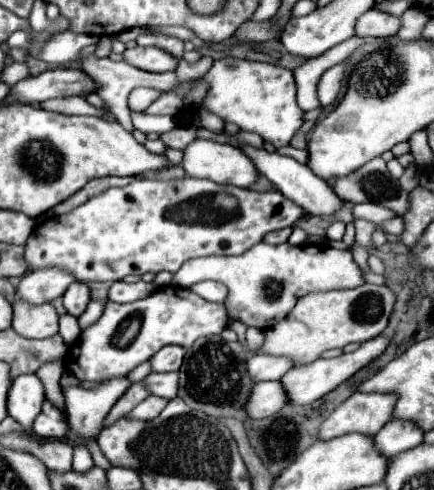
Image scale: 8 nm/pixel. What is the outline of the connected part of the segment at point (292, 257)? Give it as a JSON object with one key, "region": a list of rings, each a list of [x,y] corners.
{"region":[[[256,243],[242,255],[232,257],[198,257],[186,261],[172,277],[172,285],[190,287],[200,281],[220,281],[228,287],[226,311],[248,327],[270,329],[282,321],[296,301],[314,291],[352,289],[364,283],[362,269],[356,265],[350,249],[332,249],[330,245],[268,245]]]}

